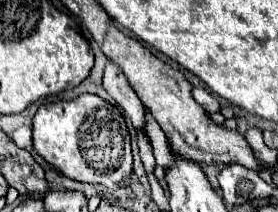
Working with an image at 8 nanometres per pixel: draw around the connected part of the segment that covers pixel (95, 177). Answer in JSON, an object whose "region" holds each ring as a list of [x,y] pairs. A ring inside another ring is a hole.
{"region":[[[95,94],[41,104],[33,118],[33,146],[45,162],[79,182],[117,188],[127,186],[133,172],[125,118],[117,106]]]}

